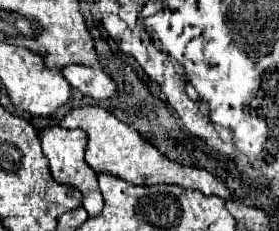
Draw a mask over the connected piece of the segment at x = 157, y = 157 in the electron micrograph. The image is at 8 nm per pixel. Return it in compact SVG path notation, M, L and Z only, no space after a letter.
M79 106L73 108L71 112L65 114L63 120L59 120L61 128L81 128L87 134L87 148L85 148L85 160L87 164L95 170L95 172L107 172L119 178L125 178L129 184L177 184L181 188L191 188L197 190L201 194L215 194L221 196L225 200L231 198L231 192L227 190L227 186L215 178L213 174L209 174L203 168L195 168L195 166L183 166L177 162L167 160L157 148L153 148L153 144L147 144L137 130L133 130L131 126L123 124L121 120L117 120L113 114L109 114L105 108L101 106Z

